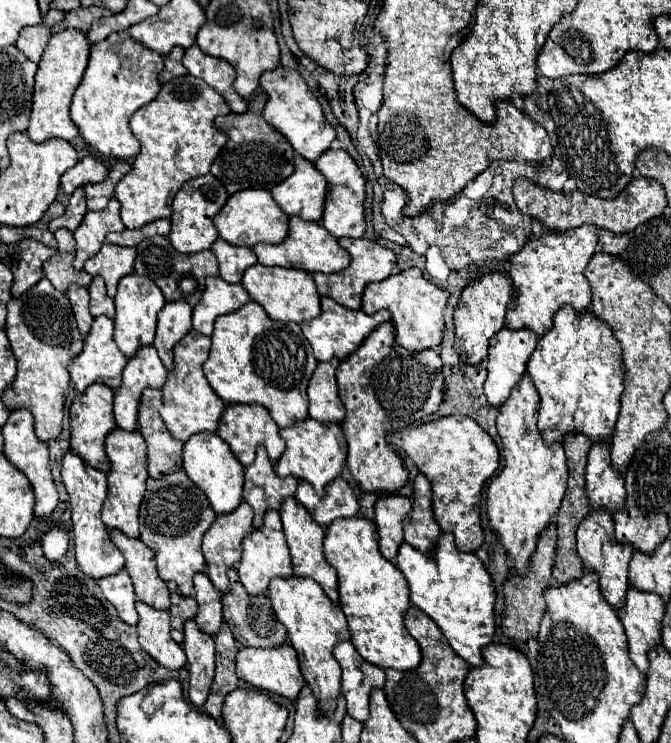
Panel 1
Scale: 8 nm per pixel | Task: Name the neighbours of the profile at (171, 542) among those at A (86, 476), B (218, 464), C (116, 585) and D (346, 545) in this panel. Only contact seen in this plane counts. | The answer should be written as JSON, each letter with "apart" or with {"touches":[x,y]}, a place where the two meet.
{"A":"apart","B":{"touches":[200,489]},"C":"apart","D":"apart"}

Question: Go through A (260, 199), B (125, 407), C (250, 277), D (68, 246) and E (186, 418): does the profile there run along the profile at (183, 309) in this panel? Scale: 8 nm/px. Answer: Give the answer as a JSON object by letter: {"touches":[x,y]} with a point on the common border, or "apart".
{"A":"apart","B":{"touches":[159,357]},"C":"apart","D":"apart","E":{"touches":[174,346]}}

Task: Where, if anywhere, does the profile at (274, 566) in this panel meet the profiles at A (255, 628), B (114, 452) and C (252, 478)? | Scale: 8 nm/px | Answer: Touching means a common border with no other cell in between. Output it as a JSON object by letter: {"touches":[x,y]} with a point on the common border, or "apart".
{"A":{"touches":[244,586]},"B":"apart","C":{"touches":[263,518]}}

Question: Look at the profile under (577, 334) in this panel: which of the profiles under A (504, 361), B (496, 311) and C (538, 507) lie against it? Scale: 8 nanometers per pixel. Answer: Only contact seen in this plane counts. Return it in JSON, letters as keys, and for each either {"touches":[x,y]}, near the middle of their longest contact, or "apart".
{"A":{"touches":[531,353]},"B":"apart","C":{"touches":[538,410]}}

